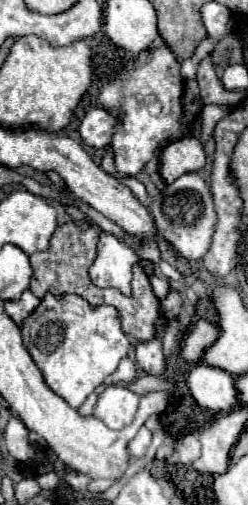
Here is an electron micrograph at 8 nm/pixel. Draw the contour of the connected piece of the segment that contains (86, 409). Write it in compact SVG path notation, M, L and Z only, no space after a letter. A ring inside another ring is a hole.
M103 384L103 386L99 386L99 388L97 388L97 390L95 390L87 400L85 400L85 404L79 408L79 412L83 412L85 416L89 416L89 414L91 414L91 410L93 410L93 406L95 406L95 402L97 402L97 398L103 394L103 390L105 390L105 388L107 388L105 384Z

